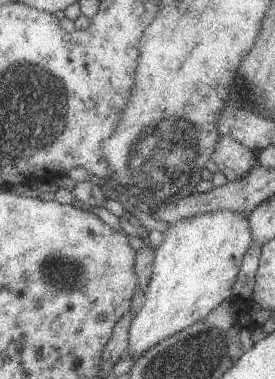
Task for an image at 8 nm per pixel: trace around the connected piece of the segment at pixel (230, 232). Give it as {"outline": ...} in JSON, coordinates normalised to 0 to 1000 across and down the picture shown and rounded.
{"outline":[[[822,551],[767,562],[720,562],[618,588],[589,620],[593,631],[582,646],[560,657],[553,723],[524,770],[524,799],[498,828],[484,834],[465,868],[458,937],[484,942],[484,950],[593,892],[625,887],[669,863],[731,847],[811,792],[847,786],[836,760],[858,744],[858,723],[880,697],[880,675],[898,665],[913,641],[895,565]]]}

